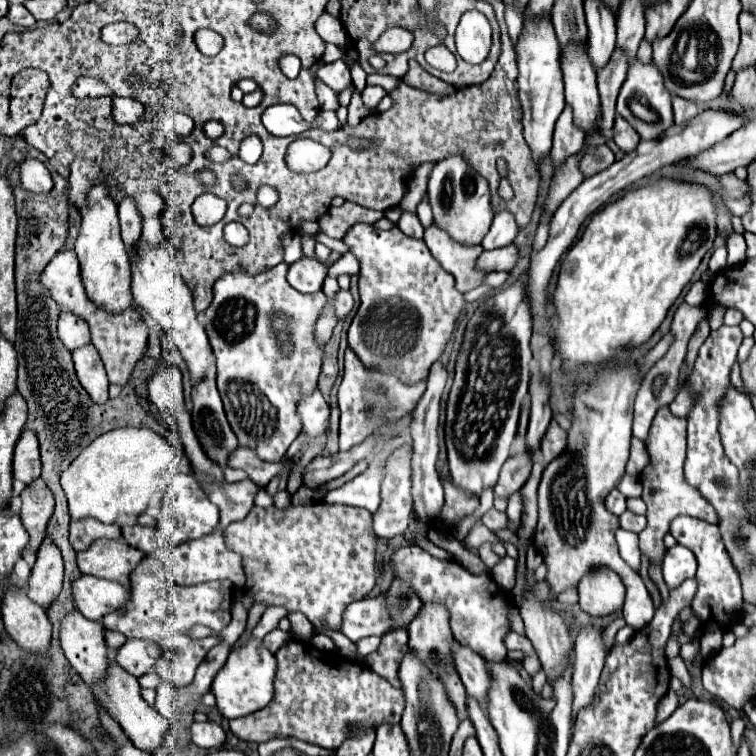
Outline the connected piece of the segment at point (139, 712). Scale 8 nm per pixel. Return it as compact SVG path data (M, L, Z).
M111 662L109 668L109 676L95 688L97 698L101 700L101 704L113 714L113 718L117 718L117 722L121 724L123 732L127 734L127 738L143 752L155 754L167 738L167 730L169 730L169 722L155 710L151 708L143 698L141 698L141 686L139 680L135 676L131 676L129 672L125 672L119 664Z

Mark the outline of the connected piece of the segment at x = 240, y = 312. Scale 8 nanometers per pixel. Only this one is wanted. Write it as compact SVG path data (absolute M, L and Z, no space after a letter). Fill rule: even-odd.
M277 264L265 272L259 272L255 276L247 274L245 270L233 270L221 276L213 284L213 302L205 310L205 332L209 336L213 354L217 358L217 370L219 370L219 394L225 406L227 420L239 440L241 446L251 448L261 460L265 462L281 462L287 448L291 442L299 436L301 432L301 418L295 412L295 404L301 398L301 394L309 394L317 388L317 376L321 370L321 358L325 346L317 342L315 334L315 324L323 314L323 308L327 304L335 306L335 318L341 320L353 310L353 296L349 290L339 290L335 300L331 302L323 292L315 292L313 296L297 292L289 282L287 282L287 264ZM273 310L281 310L293 318L293 328L291 328L291 340L295 344L295 352L287 358L283 356L275 332L271 330L269 324L269 314Z

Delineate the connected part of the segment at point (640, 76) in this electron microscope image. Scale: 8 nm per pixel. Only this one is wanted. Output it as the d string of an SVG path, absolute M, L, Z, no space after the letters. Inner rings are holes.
M635 60L629 66L629 76L621 88L621 96L617 98L617 112L635 128L641 140L655 140L667 128L673 126L673 110L671 110L671 96L665 92L661 74L653 64L641 64Z

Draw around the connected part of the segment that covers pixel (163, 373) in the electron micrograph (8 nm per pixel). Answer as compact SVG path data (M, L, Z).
M161 360L161 362L155 366L155 372L153 372L153 374L149 376L149 380L147 380L147 392L149 392L149 400L151 400L151 402L157 406L157 410L161 412L161 418L165 420L167 428L169 428L171 432L175 432L175 434L181 438L181 442L183 442L183 446L185 446L185 456L191 460L193 468L199 470L199 472L207 472L209 476L221 478L221 476L223 476L221 468L215 466L215 464L211 464L209 458L205 458L205 452L201 452L201 446L197 444L197 436L193 436L191 416L189 416L189 412L187 412L187 408L185 408L185 402L183 402L181 372L179 372L175 366L169 366L167 362Z

